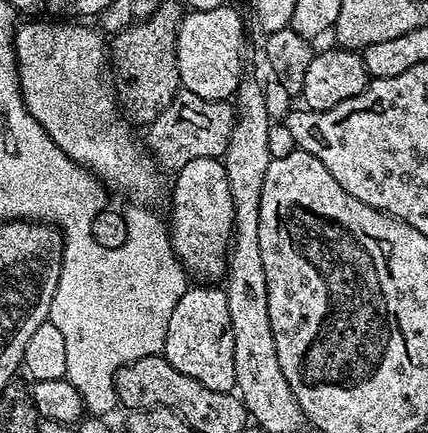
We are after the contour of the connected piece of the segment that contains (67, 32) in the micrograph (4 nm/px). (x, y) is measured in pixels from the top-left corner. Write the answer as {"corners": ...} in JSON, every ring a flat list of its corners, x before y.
{"corners":[[28,21,32,23,21,22,16,29,16,72,20,78,20,92,24,97,24,104,26,105,28,112,34,117,34,121,38,121,38,125,42,125,42,129,46,129,46,133,54,141,54,145,58,145,58,149,62,153,69,155,76,163,80,163,83,167,88,168,93,175,99,177,105,184,117,187,120,191,125,191,128,195,134,195,137,200,150,201,160,191,160,175,157,164,154,162,151,154,146,150,145,144,136,140,136,135,127,127,129,124,125,122,123,118,113,119,116,113,116,107,118,111,118,101,114,94,113,84,110,82,110,51,106,46,106,39,103,34,95,26,83,27,83,22,80,21,48,21,52,23,36,23,40,21]]}

